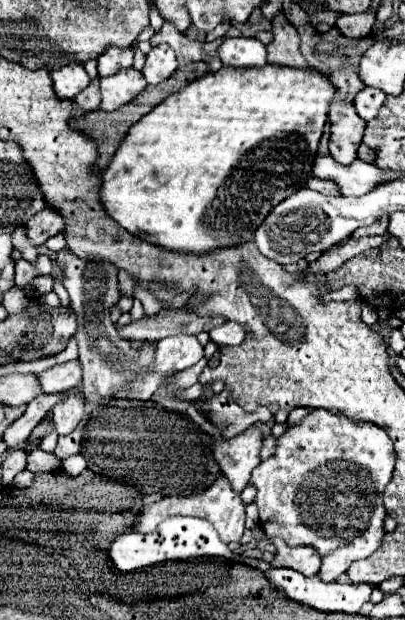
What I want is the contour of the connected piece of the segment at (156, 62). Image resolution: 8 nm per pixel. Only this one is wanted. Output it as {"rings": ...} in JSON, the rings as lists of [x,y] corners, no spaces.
{"rings":[[[160,44],[154,46],[148,54],[146,54],[146,64],[144,64],[144,78],[148,84],[160,84],[162,80],[166,80],[174,70],[178,68],[174,50],[168,48],[168,44]]]}

